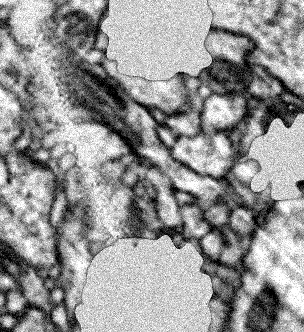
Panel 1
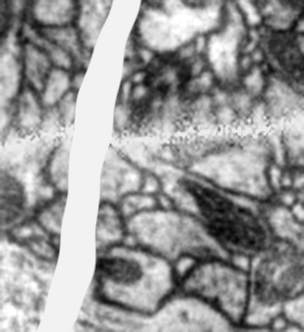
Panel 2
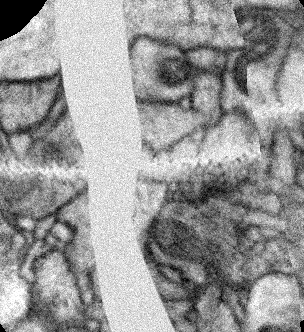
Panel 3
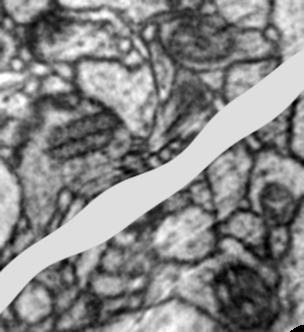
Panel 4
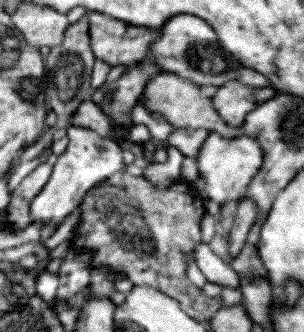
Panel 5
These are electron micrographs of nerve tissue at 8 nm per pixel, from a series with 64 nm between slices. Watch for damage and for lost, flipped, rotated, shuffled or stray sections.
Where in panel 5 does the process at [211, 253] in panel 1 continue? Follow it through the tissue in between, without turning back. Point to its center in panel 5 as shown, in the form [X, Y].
[247, 213]

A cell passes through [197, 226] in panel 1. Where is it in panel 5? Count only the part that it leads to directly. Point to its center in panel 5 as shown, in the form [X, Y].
[221, 245]

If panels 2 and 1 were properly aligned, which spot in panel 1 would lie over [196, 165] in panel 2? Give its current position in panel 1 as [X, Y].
[120, 153]

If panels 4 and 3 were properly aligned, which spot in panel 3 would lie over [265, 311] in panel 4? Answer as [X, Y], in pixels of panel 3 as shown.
[252, 16]

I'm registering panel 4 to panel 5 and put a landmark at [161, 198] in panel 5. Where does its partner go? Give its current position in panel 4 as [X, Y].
[111, 163]

